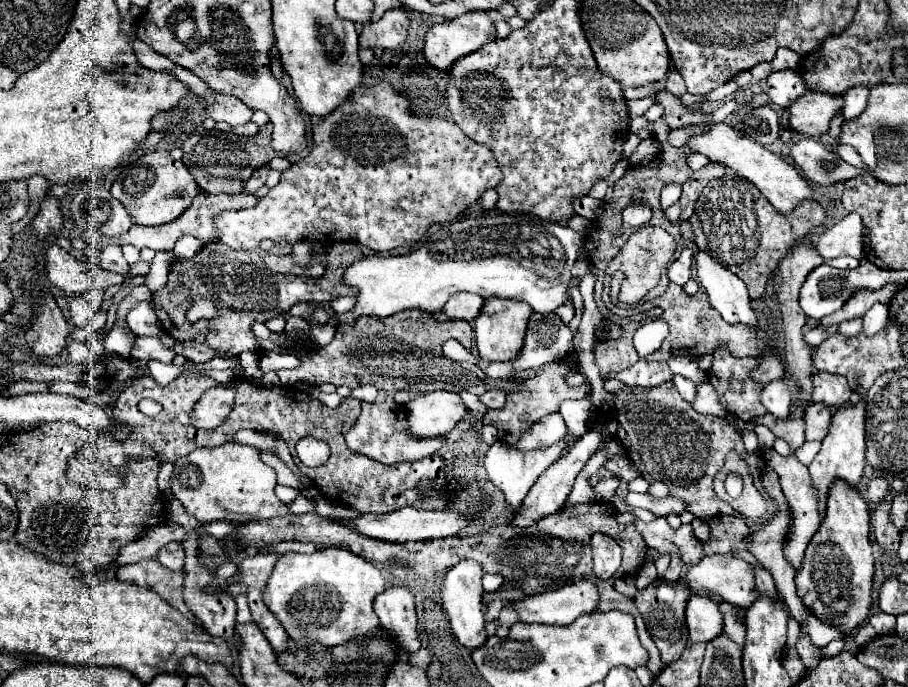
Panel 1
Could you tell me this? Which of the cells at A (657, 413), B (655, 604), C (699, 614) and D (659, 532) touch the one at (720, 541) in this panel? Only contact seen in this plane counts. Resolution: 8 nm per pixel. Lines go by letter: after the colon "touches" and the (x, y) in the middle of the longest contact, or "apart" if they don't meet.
A: touches (720, 515)
B: apart
C: apart
D: touches (702, 549)

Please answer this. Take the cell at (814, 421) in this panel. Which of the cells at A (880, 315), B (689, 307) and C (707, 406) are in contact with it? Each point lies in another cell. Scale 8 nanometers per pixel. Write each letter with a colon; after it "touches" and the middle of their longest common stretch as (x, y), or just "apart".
A: apart
B: apart
C: apart

